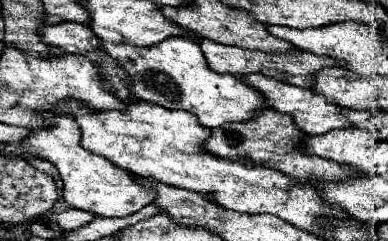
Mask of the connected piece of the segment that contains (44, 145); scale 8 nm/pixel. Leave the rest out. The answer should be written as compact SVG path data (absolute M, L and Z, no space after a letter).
M45 112L45 120L49 120L47 128L33 128L31 134L25 136L19 144L27 154L49 160L59 170L59 176L63 180L63 200L71 207L103 217L125 217L151 204L153 192L137 188L127 170L121 170L113 162L87 152L79 144L81 132L75 120L65 114L59 116L53 112Z

